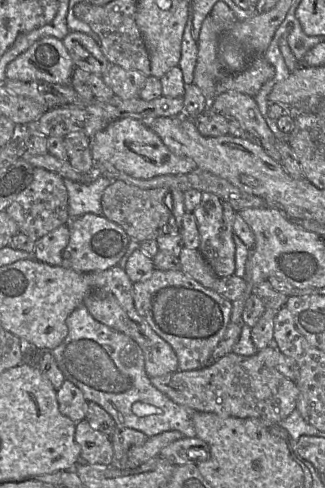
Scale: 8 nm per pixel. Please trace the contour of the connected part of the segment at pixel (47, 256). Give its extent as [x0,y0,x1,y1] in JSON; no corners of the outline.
[33,226,70,266]

